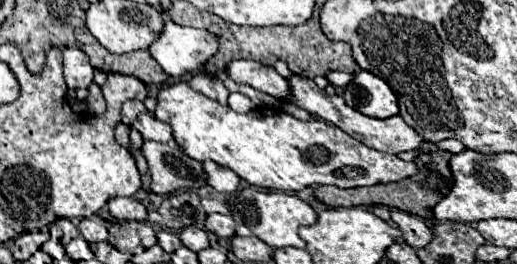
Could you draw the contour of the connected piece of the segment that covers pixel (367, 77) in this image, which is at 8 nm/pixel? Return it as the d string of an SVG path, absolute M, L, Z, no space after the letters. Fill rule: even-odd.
M359 71L351 79L351 83L345 87L343 99L349 107L369 117L387 119L399 113L397 97L391 87L381 77L369 71Z

